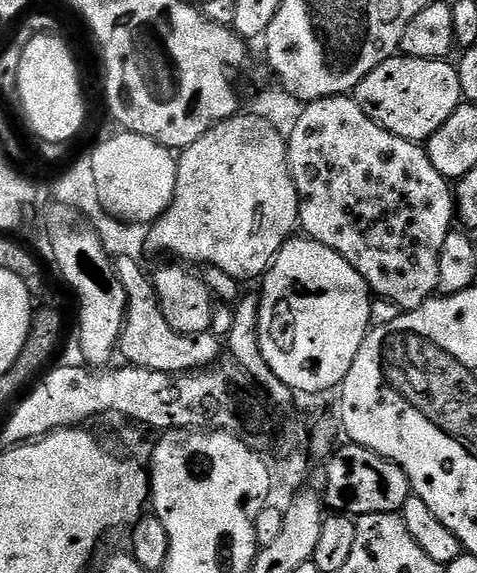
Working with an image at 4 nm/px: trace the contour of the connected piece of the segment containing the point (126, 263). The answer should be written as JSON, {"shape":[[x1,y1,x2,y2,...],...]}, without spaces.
{"shape":[[131,254,120,255,115,260,117,278,121,278,121,286,125,286,125,294,127,295,127,320,123,324,123,338,121,341,121,356,127,359,124,361,136,368,148,368,154,372,170,372,172,374,206,370,212,367,220,359,219,351,221,353,224,351,224,341,220,337,214,336,211,331,203,332,200,336,186,336,177,330,173,330,173,326,169,326,169,322,165,322,165,318,159,309,159,299,155,293,154,279,133,257,127,255]]}

